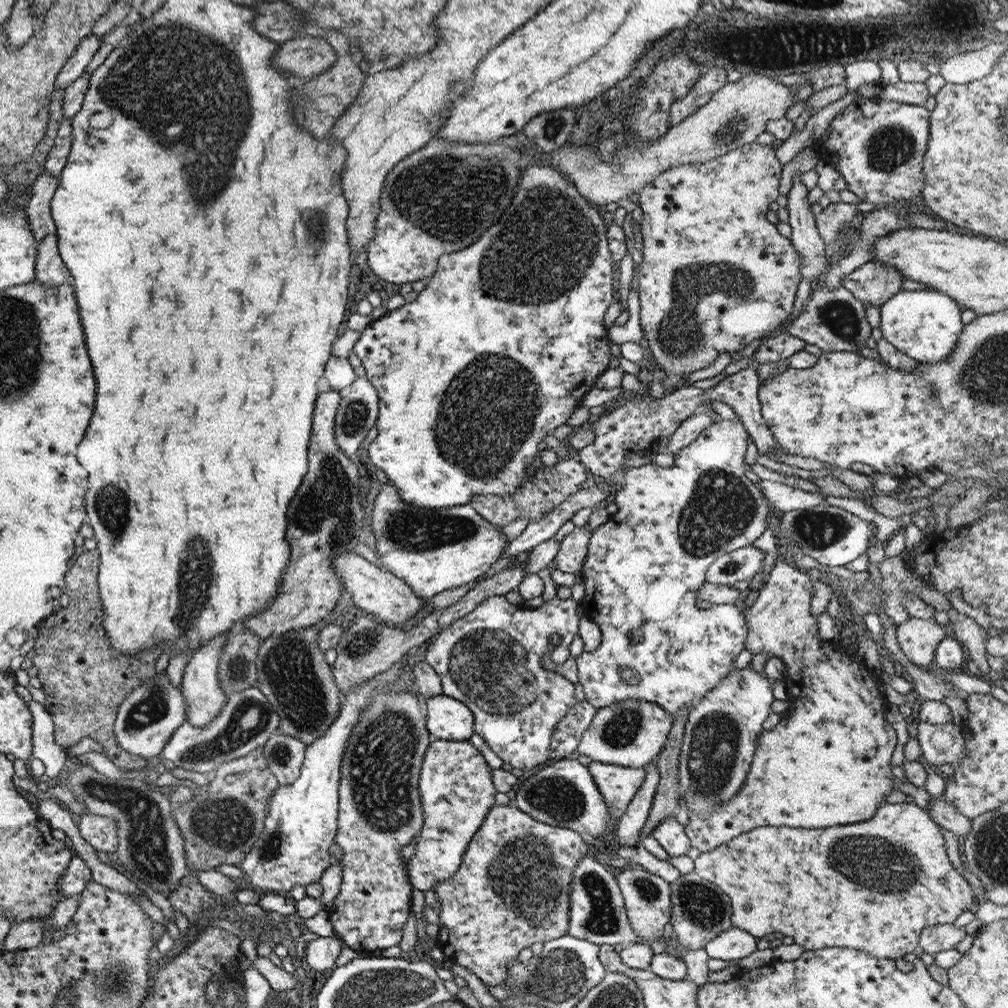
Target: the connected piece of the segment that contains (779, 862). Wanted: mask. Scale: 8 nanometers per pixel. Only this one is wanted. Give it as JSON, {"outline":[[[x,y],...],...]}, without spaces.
{"outline":[[[902,802],[902,804],[888,804],[880,806],[878,810],[876,810],[876,814],[872,816],[872,818],[868,818],[866,822],[854,822],[853,824],[844,824],[844,826],[830,826],[824,827],[823,829],[798,829],[798,828],[790,828],[786,826],[762,826],[762,828],[756,828],[754,830],[750,830],[750,832],[746,832],[744,834],[740,834],[740,836],[736,836],[736,838],[732,838],[730,842],[724,843],[722,846],[716,846],[714,850],[710,850],[708,852],[702,852],[700,856],[695,860],[694,873],[701,876],[704,881],[710,881],[712,884],[716,884],[719,886],[728,896],[730,897],[730,902],[732,902],[732,927],[736,927],[742,930],[747,930],[751,936],[754,936],[757,940],[762,937],[766,937],[770,932],[782,932],[785,936],[790,936],[794,939],[794,943],[800,946],[803,946],[806,951],[812,950],[820,950],[822,948],[828,947],[842,947],[842,948],[853,948],[860,949],[861,951],[866,951],[866,953],[870,953],[873,957],[876,958],[891,958],[891,959],[900,959],[905,954],[912,953],[914,948],[919,945],[919,937],[923,928],[926,928],[930,925],[935,924],[950,924],[953,923],[962,912],[966,909],[970,909],[973,906],[973,901],[978,896],[977,892],[975,892],[974,888],[970,886],[970,883],[964,879],[958,871],[952,866],[948,858],[948,854],[946,853],[944,837],[940,832],[940,826],[931,819],[931,816],[921,809],[916,804],[911,803],[908,804],[906,802]]]}

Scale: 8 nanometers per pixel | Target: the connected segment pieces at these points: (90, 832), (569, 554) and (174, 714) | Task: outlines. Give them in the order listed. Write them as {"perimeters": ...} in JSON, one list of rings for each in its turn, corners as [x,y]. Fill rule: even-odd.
{"perimeters":[[[[84,813],[78,824],[80,836],[94,850],[101,852],[115,852],[118,845],[118,834],[116,834],[116,820],[110,816],[98,816],[96,814]]],[[[590,524],[585,527],[574,527],[574,530],[560,542],[560,550],[558,550],[553,566],[566,574],[580,574],[591,536]]],[[[156,674],[124,698],[118,706],[114,724],[116,744],[134,756],[152,758],[160,754],[170,735],[185,723],[185,702],[181,686],[173,687],[167,674]]]]}

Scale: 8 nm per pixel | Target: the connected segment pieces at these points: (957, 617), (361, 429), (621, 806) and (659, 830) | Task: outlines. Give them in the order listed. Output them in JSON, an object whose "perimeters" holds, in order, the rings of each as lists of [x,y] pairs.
{"perimeters":[[[[952,606],[947,612],[951,620],[949,626],[950,634],[960,644],[968,648],[970,658],[972,658],[981,673],[985,676],[991,671],[986,658],[987,651],[985,642],[990,638],[992,632],[980,627],[973,618],[959,613]]],[[[356,377],[342,392],[335,416],[336,443],[348,457],[356,459],[362,440],[378,422],[378,413],[379,396],[376,387],[367,377]]],[[[592,761],[588,766],[597,788],[610,809],[610,822],[615,825],[644,784],[644,768],[625,767]]],[[[675,815],[666,817],[650,835],[660,843],[669,856],[686,855],[690,850],[691,840],[684,826],[676,821]]]]}

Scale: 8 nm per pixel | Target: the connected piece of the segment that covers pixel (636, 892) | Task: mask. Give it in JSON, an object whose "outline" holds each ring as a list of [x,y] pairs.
{"outline":[[[627,869],[615,872],[615,879],[620,887],[621,895],[626,905],[626,915],[630,925],[641,938],[640,944],[653,944],[664,933],[664,926],[670,922],[672,910],[672,889],[670,883],[661,876],[656,876],[647,870]]]}

